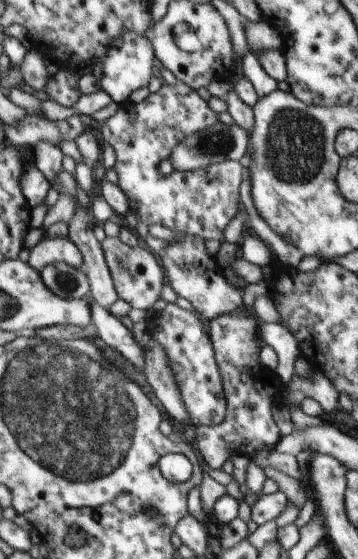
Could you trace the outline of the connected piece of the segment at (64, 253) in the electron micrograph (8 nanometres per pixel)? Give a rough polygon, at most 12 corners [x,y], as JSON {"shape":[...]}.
{"shape":[[43,236],[30,249],[37,271],[67,262],[82,268],[80,249],[69,239]]}

